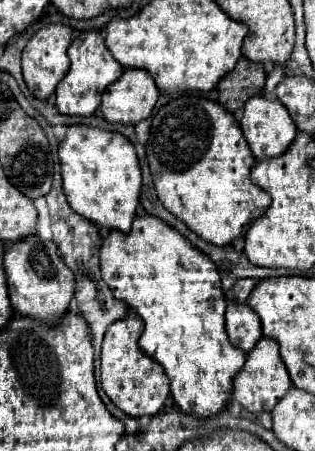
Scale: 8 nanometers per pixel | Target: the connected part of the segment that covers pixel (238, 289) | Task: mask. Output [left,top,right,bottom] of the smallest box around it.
[233,279,257,303]

